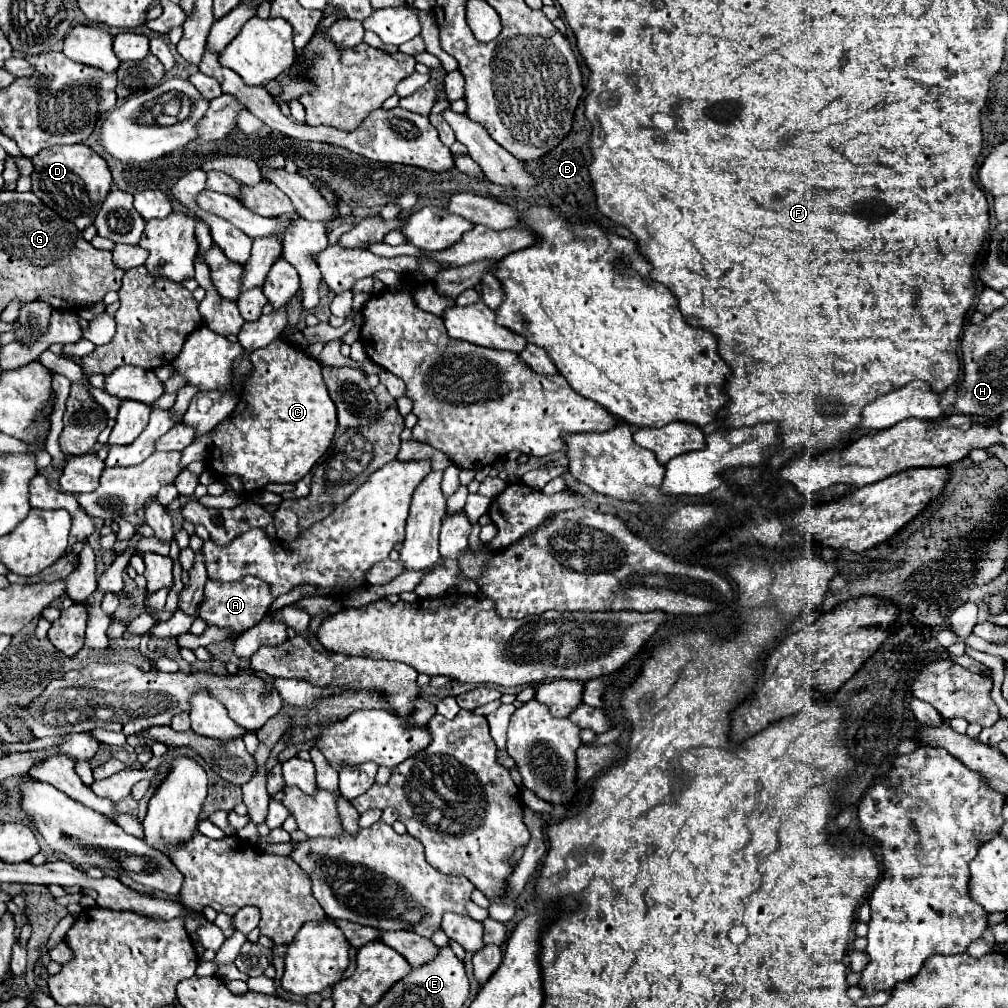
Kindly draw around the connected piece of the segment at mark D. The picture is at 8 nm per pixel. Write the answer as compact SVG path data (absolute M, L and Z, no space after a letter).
M86 144L54 146L44 148L32 158L32 192L48 206L54 208L62 218L76 224L78 230L90 226L112 186L112 176L108 164Z

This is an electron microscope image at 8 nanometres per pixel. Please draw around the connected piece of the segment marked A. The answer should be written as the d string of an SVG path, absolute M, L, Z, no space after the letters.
M246 576L242 582L226 584L208 578L204 587L204 604L200 606L200 618L204 618L208 626L228 626L232 628L232 634L240 634L264 618L272 600L274 596L270 594L268 584L254 576Z

